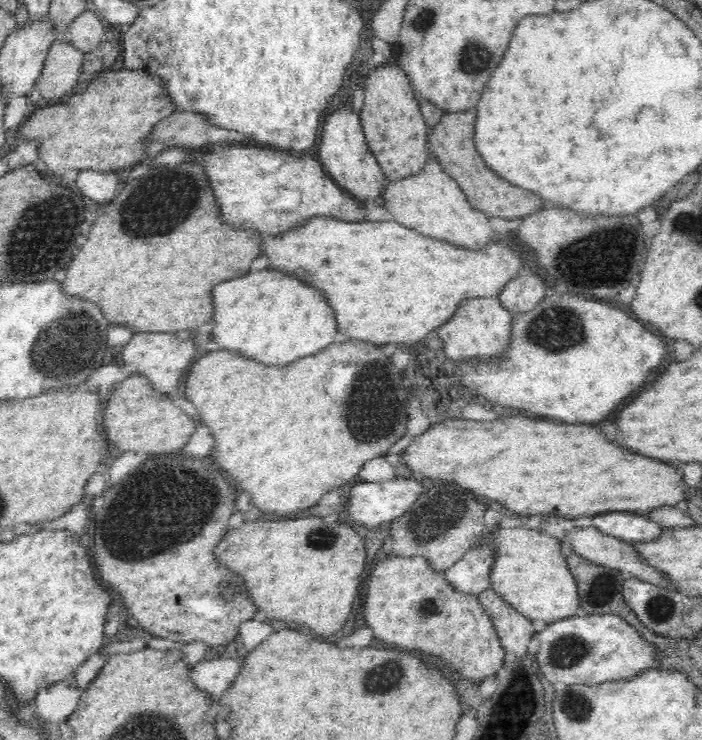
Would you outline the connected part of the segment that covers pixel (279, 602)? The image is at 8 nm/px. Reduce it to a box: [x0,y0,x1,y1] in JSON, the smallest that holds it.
[214,511,369,634]

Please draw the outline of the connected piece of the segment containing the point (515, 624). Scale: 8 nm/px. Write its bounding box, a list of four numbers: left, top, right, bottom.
[479,588,536,656]

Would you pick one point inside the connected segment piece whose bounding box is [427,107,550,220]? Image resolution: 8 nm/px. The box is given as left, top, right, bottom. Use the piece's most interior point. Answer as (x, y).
(452, 140)

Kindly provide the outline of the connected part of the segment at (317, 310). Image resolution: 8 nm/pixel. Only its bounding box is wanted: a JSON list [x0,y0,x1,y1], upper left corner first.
[212,269,338,365]

